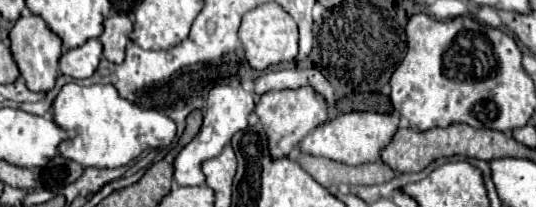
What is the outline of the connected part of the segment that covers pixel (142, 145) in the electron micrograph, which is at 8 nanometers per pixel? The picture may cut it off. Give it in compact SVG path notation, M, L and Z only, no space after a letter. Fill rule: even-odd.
M65 84L53 100L53 122L63 130L73 130L75 136L63 140L59 152L83 168L119 168L137 158L145 148L169 146L175 138L175 122L171 118L123 100L107 84Z

